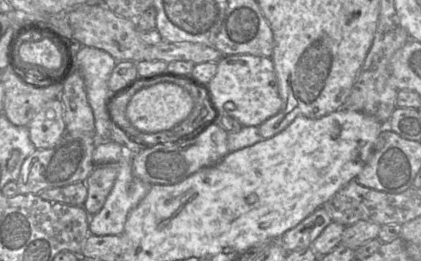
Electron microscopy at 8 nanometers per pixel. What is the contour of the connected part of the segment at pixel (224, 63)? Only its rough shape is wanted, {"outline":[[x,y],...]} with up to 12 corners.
{"outline":[[222,57],[204,86],[213,123],[259,126],[282,100],[270,57]]}

